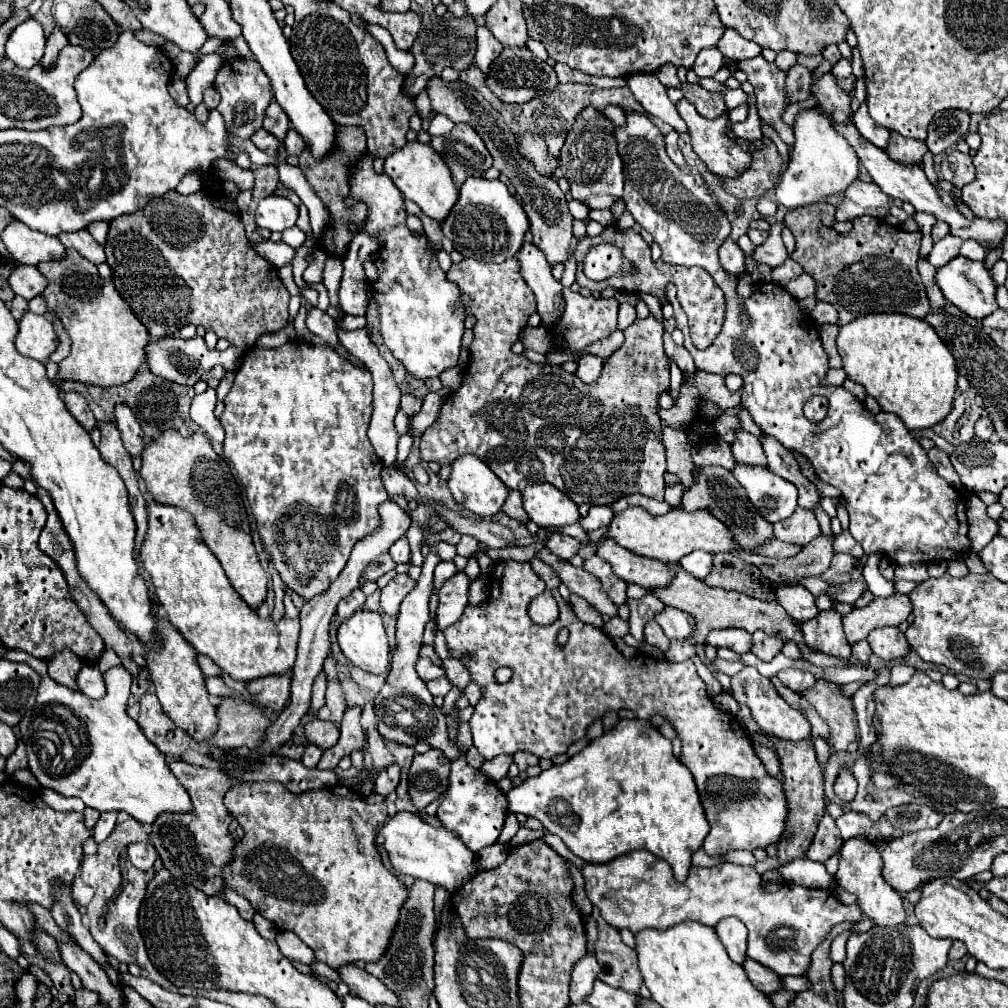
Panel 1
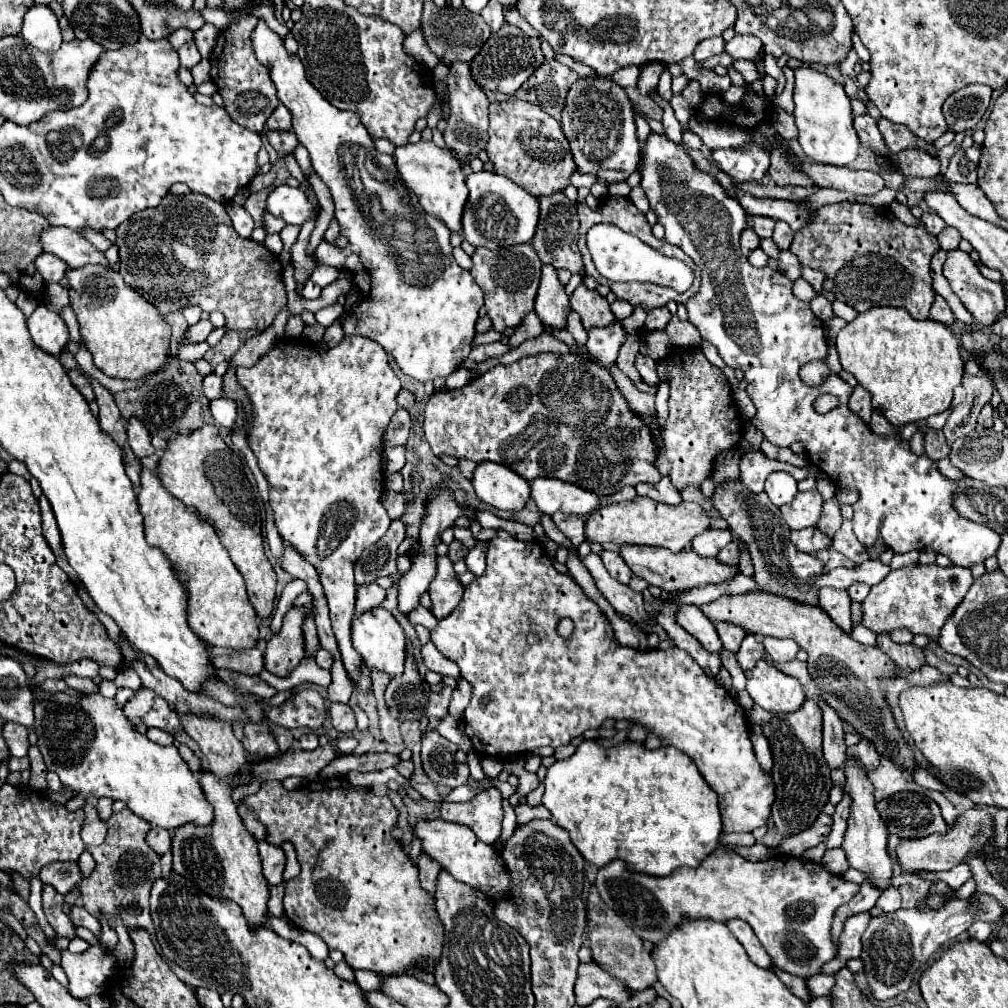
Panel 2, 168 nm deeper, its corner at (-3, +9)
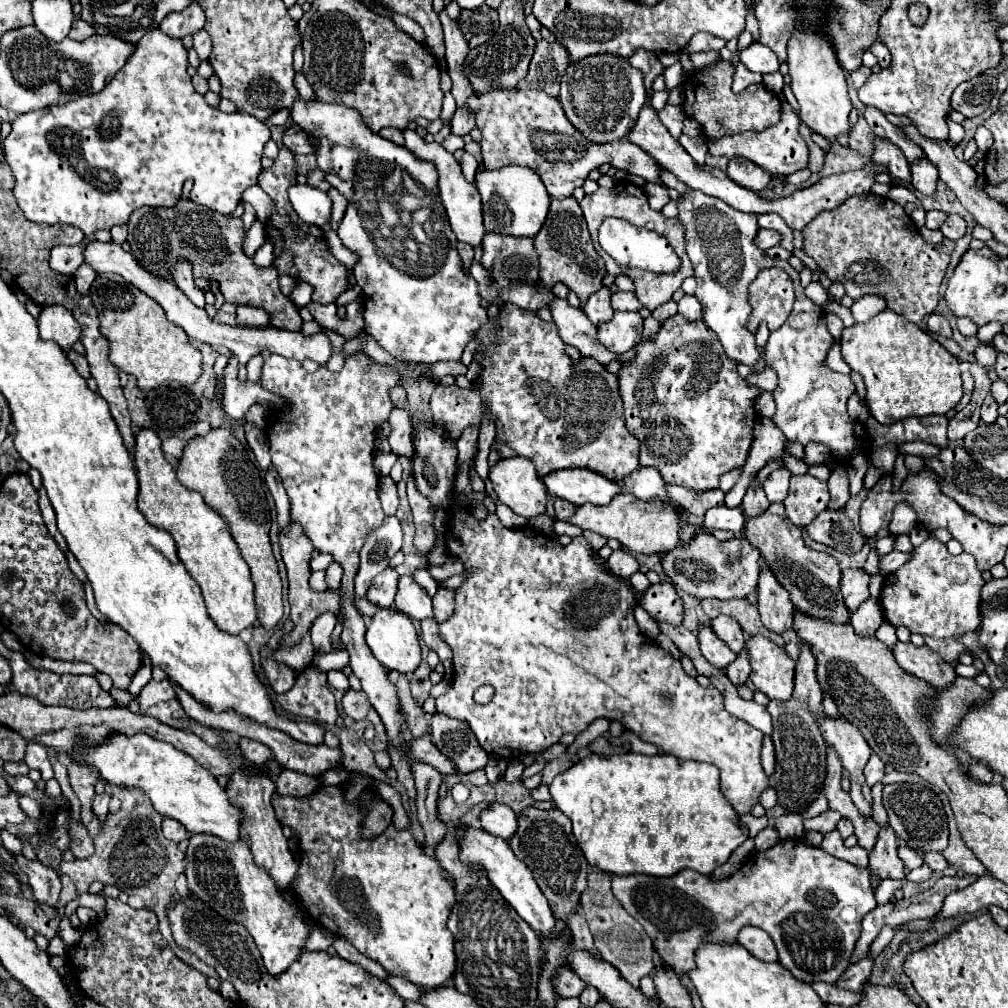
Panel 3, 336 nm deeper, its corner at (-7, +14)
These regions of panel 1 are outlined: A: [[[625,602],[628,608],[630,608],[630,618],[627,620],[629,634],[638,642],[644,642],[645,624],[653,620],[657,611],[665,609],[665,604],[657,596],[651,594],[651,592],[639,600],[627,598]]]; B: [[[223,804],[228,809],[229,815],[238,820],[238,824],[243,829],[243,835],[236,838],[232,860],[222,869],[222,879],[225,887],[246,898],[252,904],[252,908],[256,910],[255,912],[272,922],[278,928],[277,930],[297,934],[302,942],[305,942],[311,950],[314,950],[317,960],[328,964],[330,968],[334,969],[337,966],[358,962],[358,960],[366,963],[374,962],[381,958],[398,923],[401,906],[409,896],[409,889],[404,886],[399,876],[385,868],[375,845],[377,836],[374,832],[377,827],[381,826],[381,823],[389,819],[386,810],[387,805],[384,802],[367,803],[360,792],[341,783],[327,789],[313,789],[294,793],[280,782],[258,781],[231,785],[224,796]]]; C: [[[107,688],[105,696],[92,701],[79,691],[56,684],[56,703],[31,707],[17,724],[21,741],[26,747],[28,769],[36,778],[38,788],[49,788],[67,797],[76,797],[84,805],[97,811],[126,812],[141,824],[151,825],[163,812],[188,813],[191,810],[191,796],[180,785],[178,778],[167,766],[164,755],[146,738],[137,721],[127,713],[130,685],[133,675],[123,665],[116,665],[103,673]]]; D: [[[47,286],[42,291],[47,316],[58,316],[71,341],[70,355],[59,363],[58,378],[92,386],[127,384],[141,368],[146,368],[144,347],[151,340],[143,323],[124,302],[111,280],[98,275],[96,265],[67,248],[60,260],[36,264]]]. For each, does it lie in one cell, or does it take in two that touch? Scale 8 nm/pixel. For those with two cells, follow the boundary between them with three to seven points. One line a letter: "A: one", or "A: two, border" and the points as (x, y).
A: one
B: one
C: one
D: one

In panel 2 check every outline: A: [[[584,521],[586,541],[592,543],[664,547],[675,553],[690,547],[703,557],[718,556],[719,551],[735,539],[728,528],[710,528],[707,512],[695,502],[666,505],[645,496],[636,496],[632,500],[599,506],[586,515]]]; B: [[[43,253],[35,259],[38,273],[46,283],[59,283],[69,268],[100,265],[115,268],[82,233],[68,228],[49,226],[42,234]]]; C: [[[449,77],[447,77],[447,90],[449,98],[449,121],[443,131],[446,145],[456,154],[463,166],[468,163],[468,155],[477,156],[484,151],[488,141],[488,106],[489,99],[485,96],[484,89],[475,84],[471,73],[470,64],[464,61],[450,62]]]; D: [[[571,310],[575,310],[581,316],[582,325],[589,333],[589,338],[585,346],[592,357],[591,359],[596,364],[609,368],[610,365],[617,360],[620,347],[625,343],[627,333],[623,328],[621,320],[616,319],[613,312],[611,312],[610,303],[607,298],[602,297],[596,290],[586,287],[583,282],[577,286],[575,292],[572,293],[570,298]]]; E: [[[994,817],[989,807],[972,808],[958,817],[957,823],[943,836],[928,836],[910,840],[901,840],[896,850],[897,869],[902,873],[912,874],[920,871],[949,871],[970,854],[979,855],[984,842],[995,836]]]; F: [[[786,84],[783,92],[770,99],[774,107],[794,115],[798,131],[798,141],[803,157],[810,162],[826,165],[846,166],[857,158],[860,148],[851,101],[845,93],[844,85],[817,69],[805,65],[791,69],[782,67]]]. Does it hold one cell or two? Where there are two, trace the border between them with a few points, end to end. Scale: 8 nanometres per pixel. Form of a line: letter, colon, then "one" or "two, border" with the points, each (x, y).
A: two, border (709, 528), (704, 529), (692, 539), (692, 547)
B: two, border (43, 252), (52, 252), (70, 267)
C: one
D: two, border (616, 319), (606, 325), (595, 325), (588, 332)
E: one
F: two, border (794, 70), (792, 92), (792, 113)

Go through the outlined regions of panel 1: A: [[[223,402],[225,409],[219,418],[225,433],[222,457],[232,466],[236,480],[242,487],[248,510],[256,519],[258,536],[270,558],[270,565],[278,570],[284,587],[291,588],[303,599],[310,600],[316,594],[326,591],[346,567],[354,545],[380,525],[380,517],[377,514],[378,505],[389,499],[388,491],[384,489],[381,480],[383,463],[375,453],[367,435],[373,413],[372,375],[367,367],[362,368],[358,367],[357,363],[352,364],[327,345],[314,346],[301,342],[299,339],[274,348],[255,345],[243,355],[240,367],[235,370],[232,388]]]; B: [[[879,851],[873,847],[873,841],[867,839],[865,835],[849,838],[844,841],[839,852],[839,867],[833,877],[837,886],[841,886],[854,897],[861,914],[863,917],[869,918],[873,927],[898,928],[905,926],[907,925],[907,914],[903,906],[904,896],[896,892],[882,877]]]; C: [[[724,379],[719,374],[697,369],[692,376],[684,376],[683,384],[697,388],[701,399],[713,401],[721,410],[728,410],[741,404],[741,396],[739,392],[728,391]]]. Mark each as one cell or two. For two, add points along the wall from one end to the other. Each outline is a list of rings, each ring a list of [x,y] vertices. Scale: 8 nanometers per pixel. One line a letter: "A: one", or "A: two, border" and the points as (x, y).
A: one
B: one
C: one

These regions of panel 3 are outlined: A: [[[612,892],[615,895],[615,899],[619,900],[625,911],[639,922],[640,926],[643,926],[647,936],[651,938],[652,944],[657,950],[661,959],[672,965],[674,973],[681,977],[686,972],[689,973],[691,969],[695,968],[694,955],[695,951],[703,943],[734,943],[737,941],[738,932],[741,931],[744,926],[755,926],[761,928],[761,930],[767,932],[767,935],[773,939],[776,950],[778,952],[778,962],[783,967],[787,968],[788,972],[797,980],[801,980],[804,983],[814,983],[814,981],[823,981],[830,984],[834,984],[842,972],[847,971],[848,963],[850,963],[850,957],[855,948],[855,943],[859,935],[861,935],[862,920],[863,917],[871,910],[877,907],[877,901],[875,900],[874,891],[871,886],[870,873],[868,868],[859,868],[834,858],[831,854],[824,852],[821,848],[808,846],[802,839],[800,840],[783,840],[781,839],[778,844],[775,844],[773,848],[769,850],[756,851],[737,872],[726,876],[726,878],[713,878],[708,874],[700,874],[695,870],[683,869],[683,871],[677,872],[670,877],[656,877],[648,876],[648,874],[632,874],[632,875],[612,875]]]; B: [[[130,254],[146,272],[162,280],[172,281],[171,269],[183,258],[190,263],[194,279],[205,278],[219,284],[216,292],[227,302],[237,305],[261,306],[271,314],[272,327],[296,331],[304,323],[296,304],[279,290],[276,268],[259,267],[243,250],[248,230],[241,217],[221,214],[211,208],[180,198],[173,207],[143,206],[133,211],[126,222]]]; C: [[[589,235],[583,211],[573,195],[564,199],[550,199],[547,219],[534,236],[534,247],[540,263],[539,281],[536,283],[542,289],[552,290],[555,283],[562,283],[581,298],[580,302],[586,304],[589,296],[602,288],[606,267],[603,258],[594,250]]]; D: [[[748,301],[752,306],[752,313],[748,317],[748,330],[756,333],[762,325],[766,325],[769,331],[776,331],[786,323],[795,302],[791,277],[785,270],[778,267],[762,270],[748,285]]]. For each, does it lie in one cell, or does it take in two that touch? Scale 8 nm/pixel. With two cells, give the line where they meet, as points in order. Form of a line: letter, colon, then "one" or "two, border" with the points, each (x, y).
A: one
B: one
C: one
D: one

